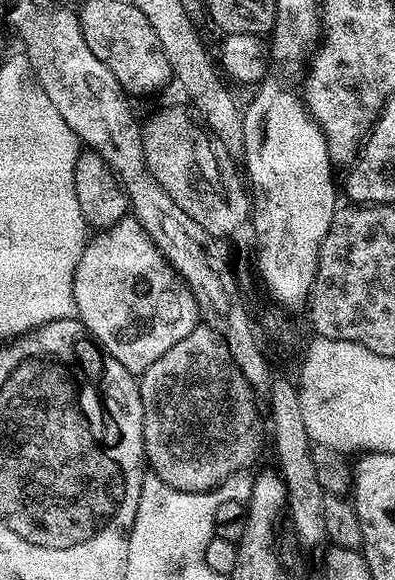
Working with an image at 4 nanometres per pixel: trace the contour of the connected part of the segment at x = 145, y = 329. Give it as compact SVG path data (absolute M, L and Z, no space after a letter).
M126 216L111 230L93 237L85 245L74 276L74 300L79 322L100 343L104 353L137 376L150 368L158 356L170 352L178 340L186 340L186 336L190 336L200 322L200 310L192 293L173 272L172 266L162 256L154 240L150 240L142 224L131 216Z

